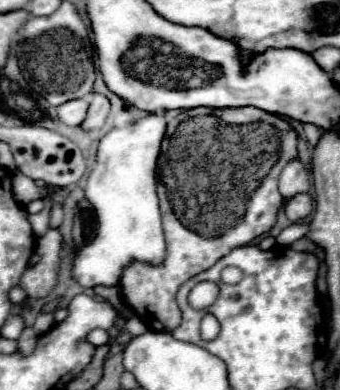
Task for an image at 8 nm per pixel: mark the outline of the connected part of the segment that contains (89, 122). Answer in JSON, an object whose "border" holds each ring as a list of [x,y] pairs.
{"border":[[[93,91],[89,95],[89,111],[87,111],[87,117],[81,123],[81,127],[87,129],[87,131],[101,129],[105,119],[107,119],[107,113],[109,113],[109,99],[105,95]]]}

